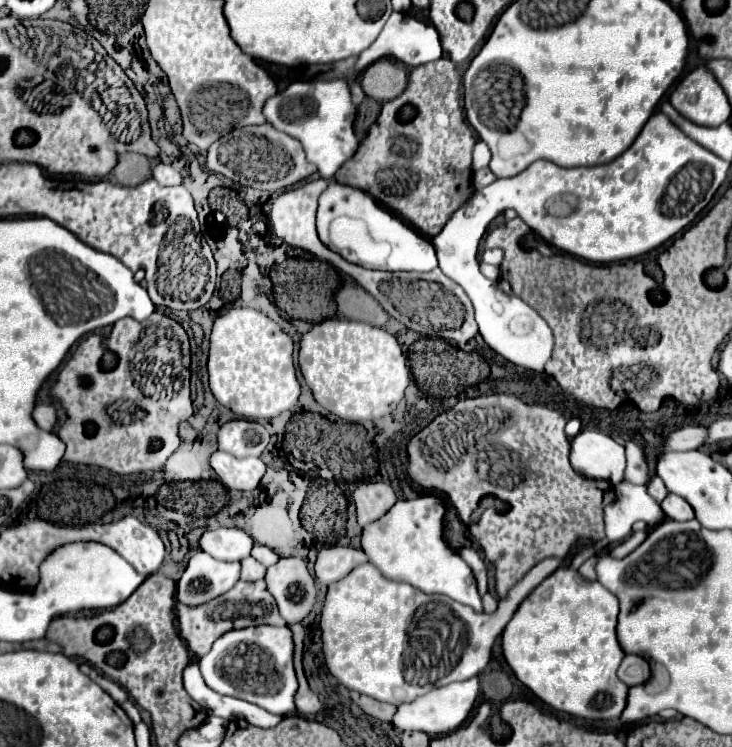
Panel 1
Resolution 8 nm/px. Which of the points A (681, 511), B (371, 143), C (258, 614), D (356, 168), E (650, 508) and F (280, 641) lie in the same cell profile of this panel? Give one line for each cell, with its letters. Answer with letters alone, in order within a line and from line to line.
A
B D
C
E
F

